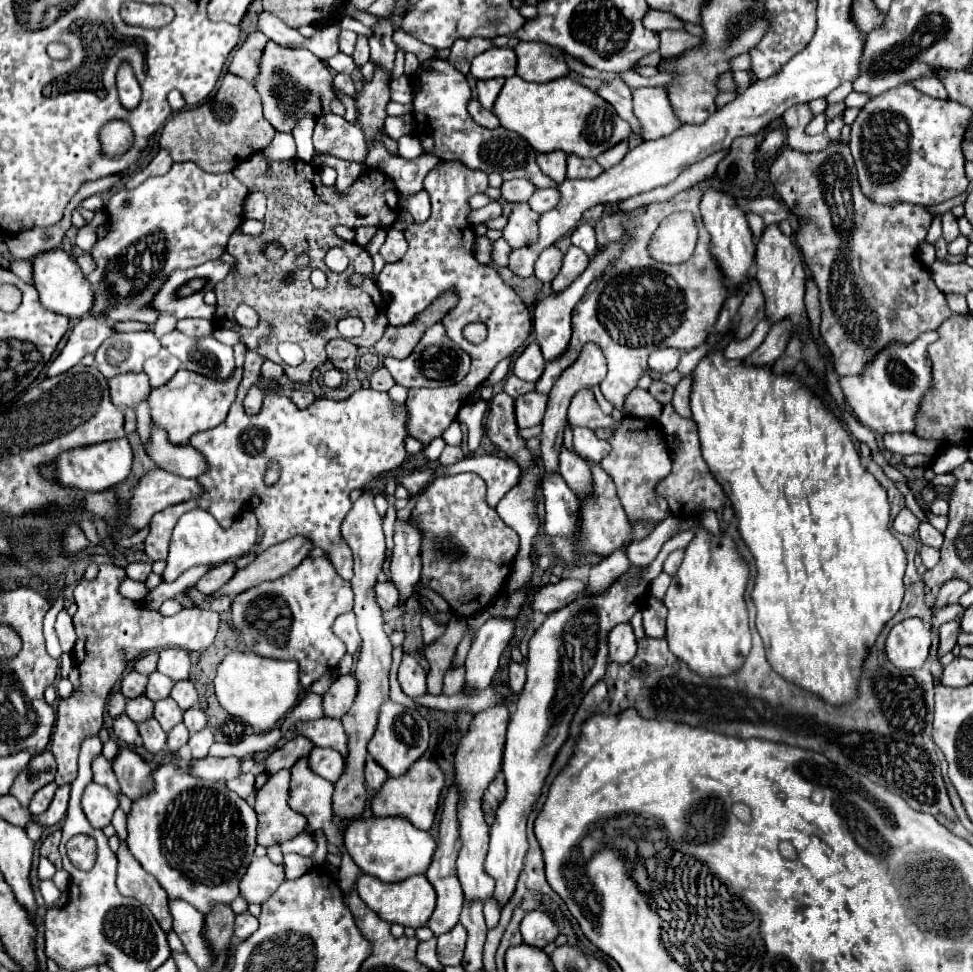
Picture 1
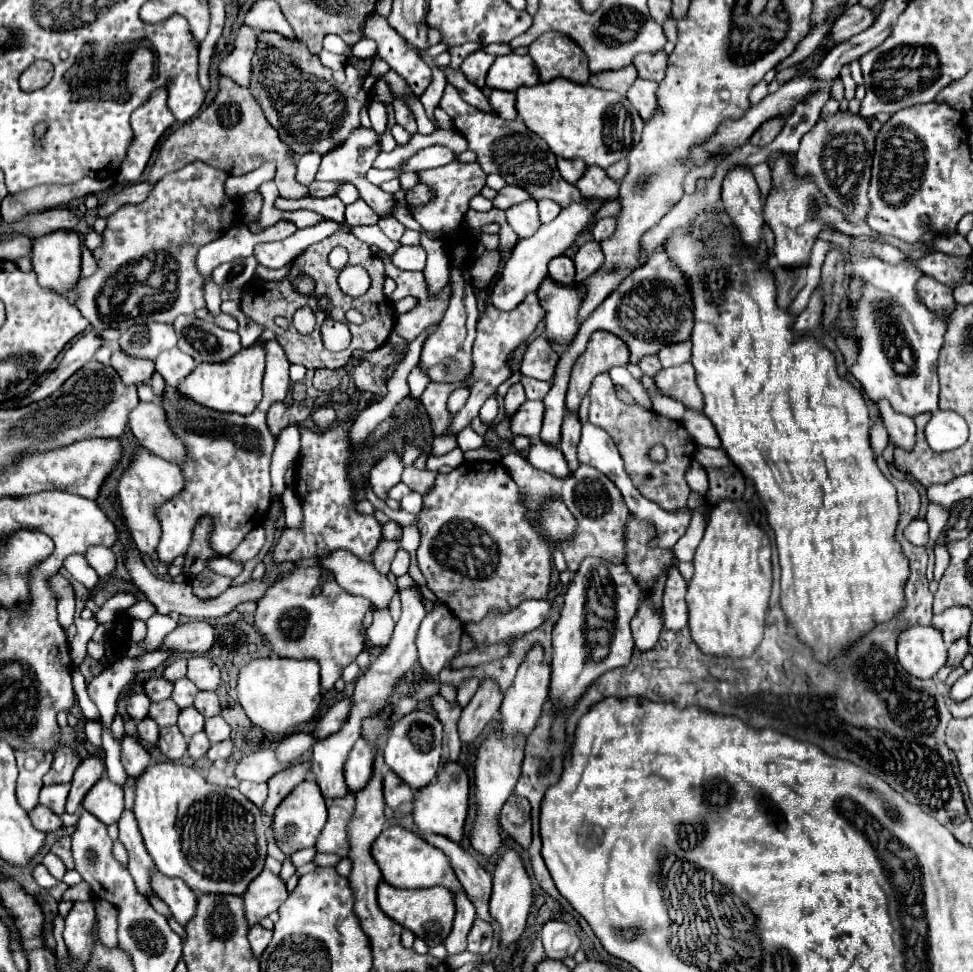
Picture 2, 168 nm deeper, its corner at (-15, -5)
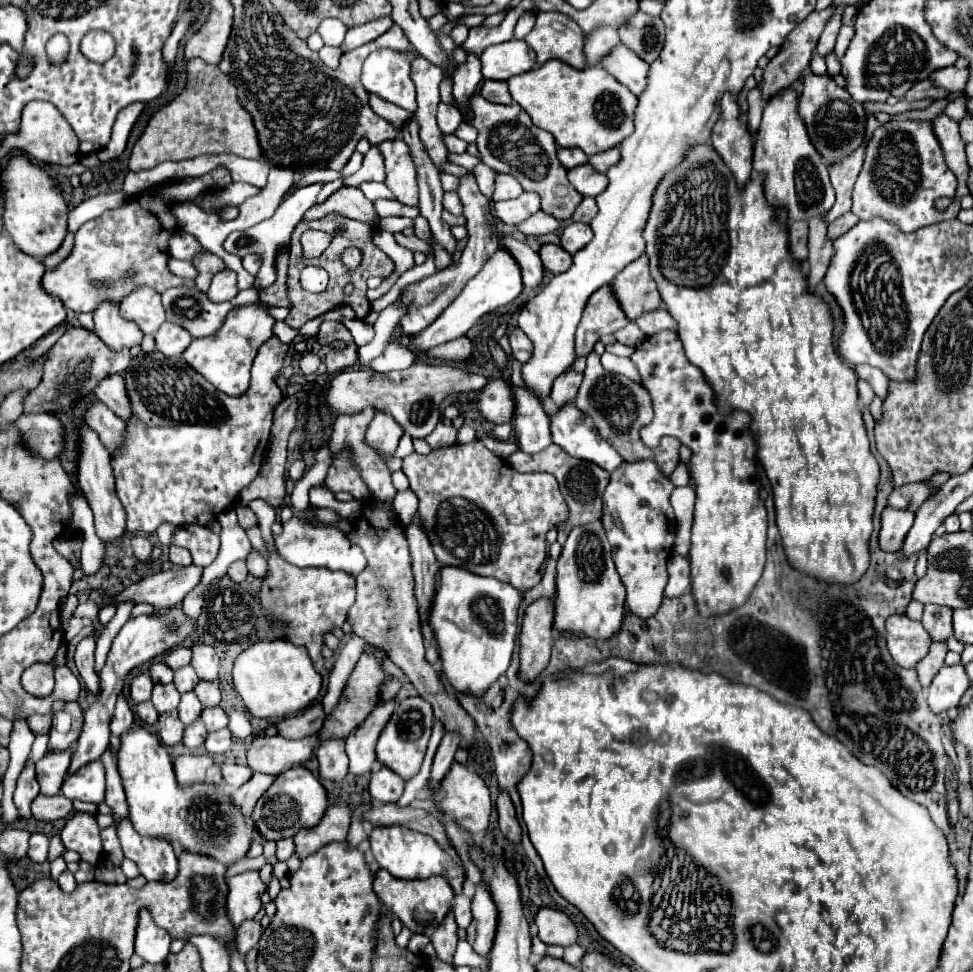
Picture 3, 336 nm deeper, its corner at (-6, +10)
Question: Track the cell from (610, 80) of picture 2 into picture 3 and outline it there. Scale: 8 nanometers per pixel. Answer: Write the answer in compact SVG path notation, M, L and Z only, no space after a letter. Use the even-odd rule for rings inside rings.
M610 27L594 29L594 33L590 33L590 37L586 37L586 45L584 45L588 65L594 65L598 59L602 59L606 53L610 53L616 45L620 45L616 29L610 29Z

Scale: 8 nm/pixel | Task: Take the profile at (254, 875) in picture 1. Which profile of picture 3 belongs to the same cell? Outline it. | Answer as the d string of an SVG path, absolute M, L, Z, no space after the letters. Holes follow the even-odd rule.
M244 871L228 879L228 895L226 895L226 915L234 929L240 927L242 921L254 919L262 907L262 893L266 885L262 883L258 871Z

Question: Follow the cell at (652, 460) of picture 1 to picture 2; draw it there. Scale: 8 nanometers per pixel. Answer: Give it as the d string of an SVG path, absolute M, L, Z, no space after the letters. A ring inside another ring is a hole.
M599 374L593 380L593 384L589 388L589 398L591 398L589 422L603 428L613 438L613 442L617 444L617 448L625 460L625 472L633 480L635 488L647 500L659 504L665 512L677 512L677 510L685 508L691 488L683 476L685 476L685 468L693 456L693 440L687 434L685 426L681 422L665 418L657 412L643 410L637 404L627 406L621 400L617 400L609 374ZM655 444L661 444L667 450L667 458L663 462L653 462L649 458L649 450ZM687 444L689 444L689 456L687 456Z

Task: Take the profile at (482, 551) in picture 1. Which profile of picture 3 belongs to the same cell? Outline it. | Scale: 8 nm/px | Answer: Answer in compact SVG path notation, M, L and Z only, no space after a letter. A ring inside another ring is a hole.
M480 439L428 455L412 453L402 459L402 473L420 501L420 521L442 565L468 565L472 573L492 575L518 591L528 591L540 583L546 531L568 517L566 501L552 475L518 473L488 451Z

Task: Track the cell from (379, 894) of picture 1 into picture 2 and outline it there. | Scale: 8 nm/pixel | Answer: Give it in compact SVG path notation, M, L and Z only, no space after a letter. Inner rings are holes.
M381 882L377 888L377 900L379 900L379 908L383 908L387 916L391 916L403 928L411 930L417 938L425 938L429 946L441 944L445 936L451 932L453 916L455 916L453 892L443 886L421 888L421 890L399 890L387 882Z

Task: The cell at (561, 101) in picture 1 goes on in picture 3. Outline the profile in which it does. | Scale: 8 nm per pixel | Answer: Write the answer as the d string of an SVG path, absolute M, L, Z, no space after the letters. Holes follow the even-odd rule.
M552 59L536 71L510 77L508 85L512 99L530 115L532 123L550 131L560 147L580 147L586 155L594 155L618 147L634 131L638 97L600 65L578 71Z

